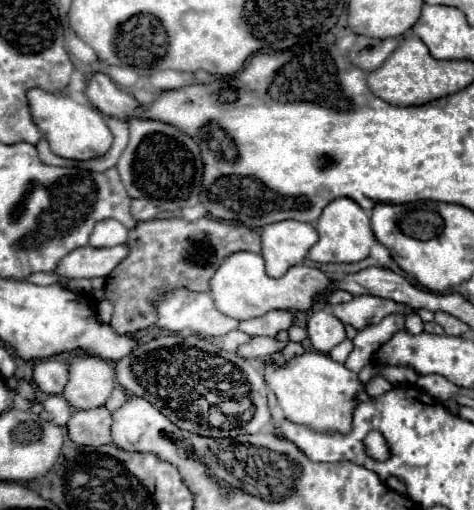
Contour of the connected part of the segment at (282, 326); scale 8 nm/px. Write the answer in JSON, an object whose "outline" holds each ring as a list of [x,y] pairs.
{"outline":[[[273,310],[257,320],[239,322],[239,330],[247,332],[251,336],[275,336],[277,332],[289,330],[293,316],[295,314],[289,310]]]}

